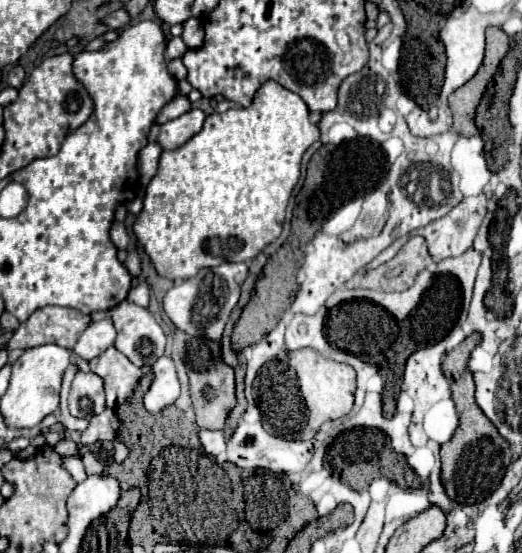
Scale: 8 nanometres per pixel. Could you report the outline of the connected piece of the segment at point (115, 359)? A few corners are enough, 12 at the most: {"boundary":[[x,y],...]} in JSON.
{"boundary":[[114,346],[90,360],[108,408],[130,402],[142,370]]}

